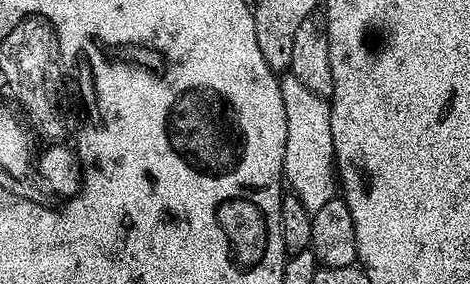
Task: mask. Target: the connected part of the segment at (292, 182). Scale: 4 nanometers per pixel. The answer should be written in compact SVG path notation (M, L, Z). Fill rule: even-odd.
M287 73L279 79L279 92L281 93L281 101L285 109L285 121L287 122L284 137L283 177L286 186L299 198L305 210L314 213L317 209L321 209L321 205L325 205L325 201L336 198L337 168L331 133L331 104L324 96L322 99L321 96L314 95L311 91L314 90L304 86L296 75Z

